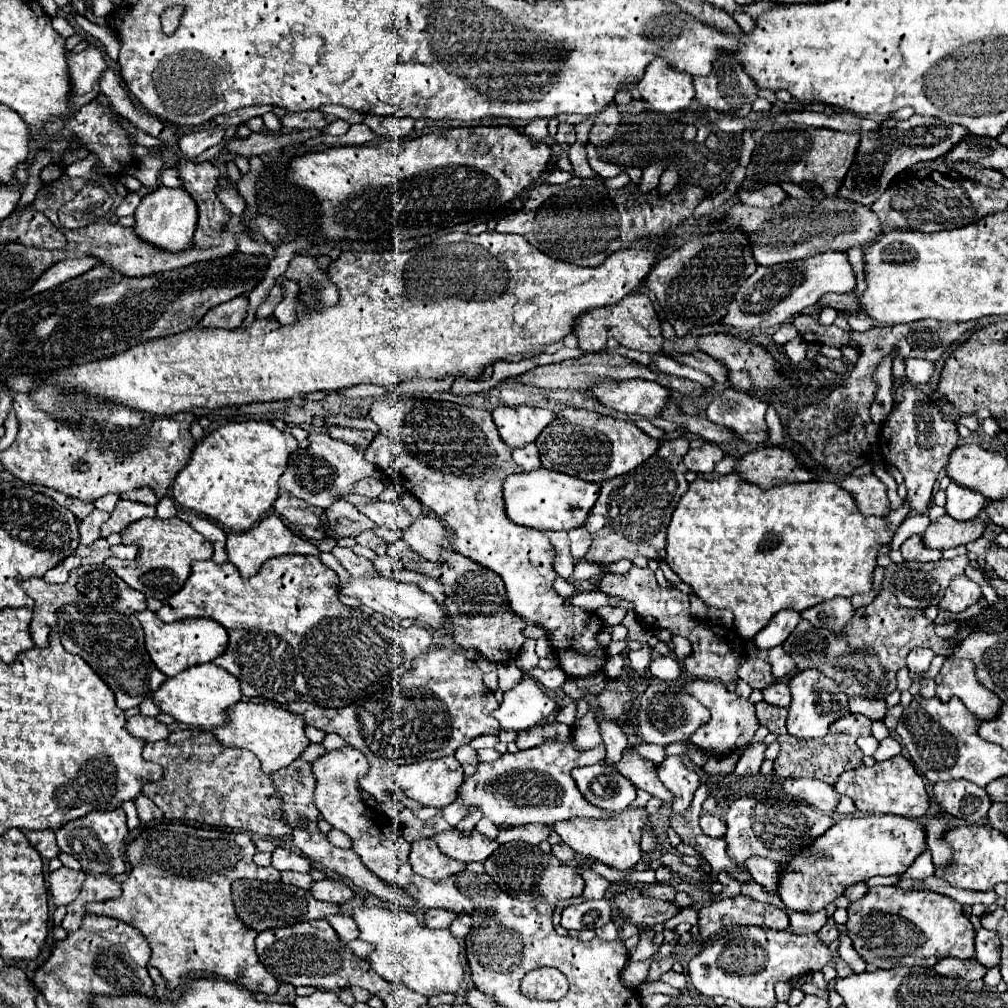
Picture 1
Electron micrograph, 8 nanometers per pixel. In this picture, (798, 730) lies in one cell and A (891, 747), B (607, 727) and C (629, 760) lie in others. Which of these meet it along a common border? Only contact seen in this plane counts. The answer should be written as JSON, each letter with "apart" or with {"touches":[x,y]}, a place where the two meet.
{"A":"apart","B":"apart","C":"apart"}

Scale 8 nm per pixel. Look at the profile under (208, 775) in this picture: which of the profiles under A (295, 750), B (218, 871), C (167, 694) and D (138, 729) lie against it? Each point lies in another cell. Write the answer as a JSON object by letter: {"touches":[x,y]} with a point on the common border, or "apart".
{"A":{"touches":[242,748]},"B":{"touches":[229,830]},"C":{"touches":[200,727]},"D":{"touches":[160,740]}}

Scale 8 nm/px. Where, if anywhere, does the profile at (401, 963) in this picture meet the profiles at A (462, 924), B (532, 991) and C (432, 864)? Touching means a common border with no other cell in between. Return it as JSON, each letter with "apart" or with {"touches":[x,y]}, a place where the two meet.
{"A":{"touches":[452,934]},"B":"apart","C":"apart"}

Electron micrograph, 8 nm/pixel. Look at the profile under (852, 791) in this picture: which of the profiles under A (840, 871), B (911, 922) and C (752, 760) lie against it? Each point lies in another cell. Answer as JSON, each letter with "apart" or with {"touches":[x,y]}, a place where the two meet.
{"A":{"touches":[893,814]},"B":"apart","C":"apart"}

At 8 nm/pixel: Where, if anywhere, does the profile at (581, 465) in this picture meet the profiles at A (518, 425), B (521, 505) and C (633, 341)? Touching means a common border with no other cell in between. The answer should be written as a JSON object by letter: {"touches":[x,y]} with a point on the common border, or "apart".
{"A":{"touches":[546,426]},"B":{"touches":[570,475]},"C":"apart"}

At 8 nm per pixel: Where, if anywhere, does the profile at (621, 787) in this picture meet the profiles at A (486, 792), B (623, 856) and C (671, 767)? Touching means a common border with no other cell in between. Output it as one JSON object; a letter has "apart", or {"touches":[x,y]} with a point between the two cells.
{"A":{"touches":[582,793]},"B":{"touches":[623,810]},"C":"apart"}

